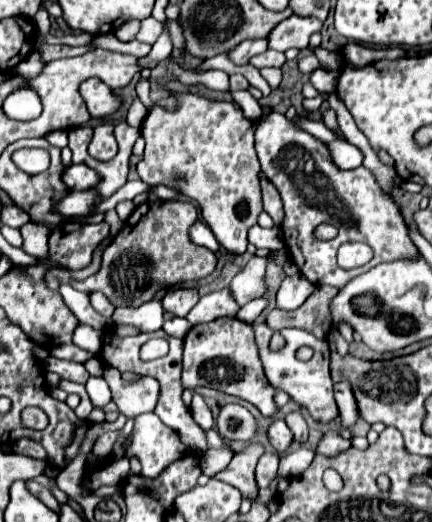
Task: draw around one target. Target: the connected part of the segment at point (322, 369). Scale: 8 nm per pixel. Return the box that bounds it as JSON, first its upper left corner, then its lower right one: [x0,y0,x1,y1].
[253,322,339,422]

